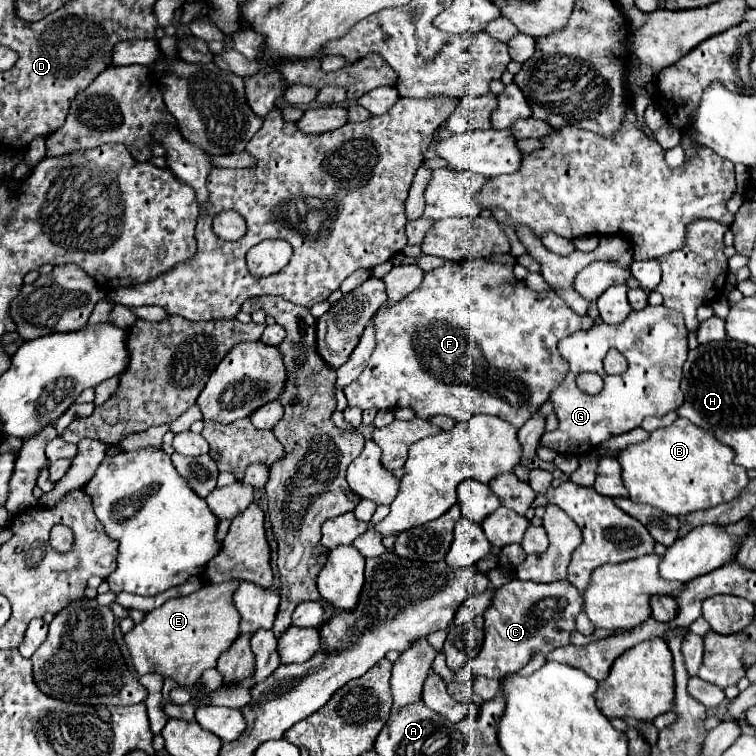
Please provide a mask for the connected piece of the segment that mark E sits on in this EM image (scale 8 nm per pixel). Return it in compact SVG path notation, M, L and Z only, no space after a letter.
M238 581L204 585L188 597L170 599L162 607L146 613L144 619L124 635L124 645L138 675L156 673L164 679L172 677L178 687L192 689L206 669L216 667L218 657L238 637L240 615L236 615L236 607L232 607L232 591L236 585Z

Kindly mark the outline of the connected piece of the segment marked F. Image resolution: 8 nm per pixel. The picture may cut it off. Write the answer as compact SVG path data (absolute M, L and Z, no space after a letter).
M484 259L446 261L440 269L428 271L412 295L372 317L376 347L362 375L344 387L344 395L350 407L360 409L410 407L422 419L446 415L454 421L484 413L520 429L568 373L556 347L558 341L592 325L592 317L576 315L554 291L530 291L525 280L512 275L510 265L486 263Z

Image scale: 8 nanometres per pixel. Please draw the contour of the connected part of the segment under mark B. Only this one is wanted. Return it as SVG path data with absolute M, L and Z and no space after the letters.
M678 417L670 427L652 431L646 441L622 449L618 463L622 465L622 479L630 501L646 503L668 515L682 517L692 511L730 503L746 489L750 479L746 469L734 463L734 457L734 449L720 443L710 431Z

